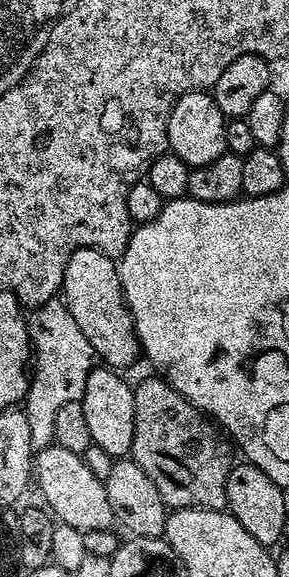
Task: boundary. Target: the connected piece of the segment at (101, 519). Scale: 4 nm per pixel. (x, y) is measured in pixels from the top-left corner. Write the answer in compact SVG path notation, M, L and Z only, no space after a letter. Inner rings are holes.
M56 445L43 448L35 455L35 487L41 490L41 495L45 498L44 506L55 516L57 523L66 523L80 531L107 531L114 526L115 520L111 509L111 500L107 498L105 481L95 477L91 469L87 469L84 458L70 453L67 449Z

